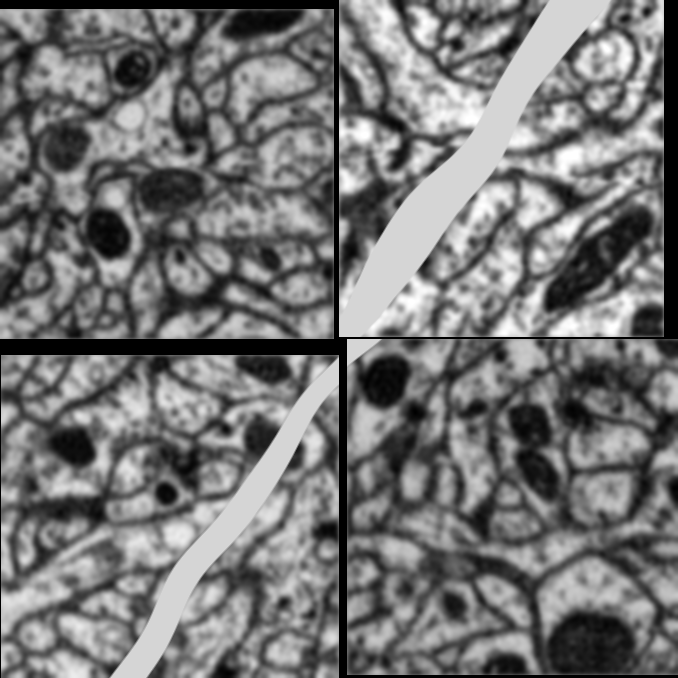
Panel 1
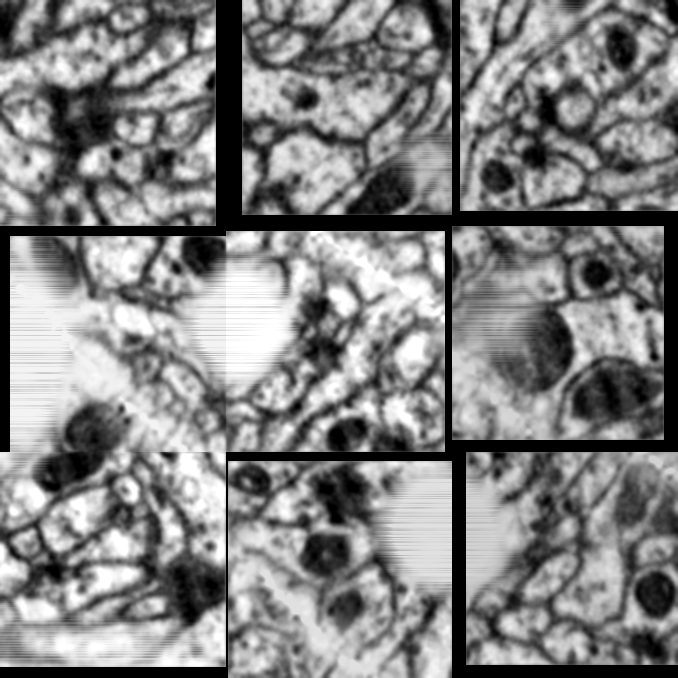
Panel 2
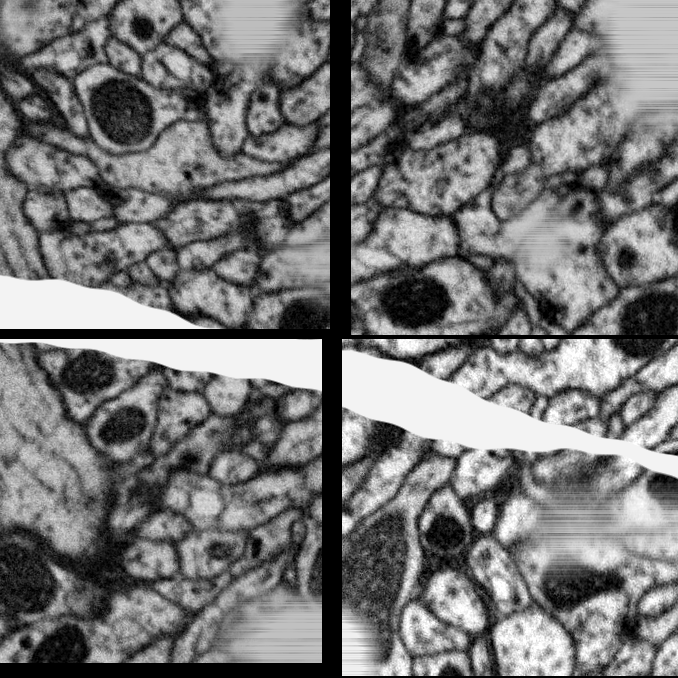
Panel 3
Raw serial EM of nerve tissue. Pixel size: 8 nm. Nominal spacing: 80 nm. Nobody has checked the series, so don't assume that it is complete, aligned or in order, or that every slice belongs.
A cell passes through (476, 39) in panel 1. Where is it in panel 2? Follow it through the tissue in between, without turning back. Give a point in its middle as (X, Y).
(285, 45)

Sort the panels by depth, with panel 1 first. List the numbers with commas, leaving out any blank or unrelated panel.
1, 2, 3

